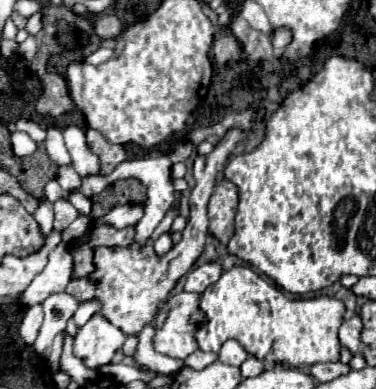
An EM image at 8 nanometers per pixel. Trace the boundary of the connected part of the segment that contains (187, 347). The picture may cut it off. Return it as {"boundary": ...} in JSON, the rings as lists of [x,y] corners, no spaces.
{"boundary":[[[180,292],[166,302],[166,318],[156,328],[154,348],[160,354],[184,360],[188,354],[198,350],[196,330],[206,322],[204,312],[200,310],[200,296],[190,292]]]}

